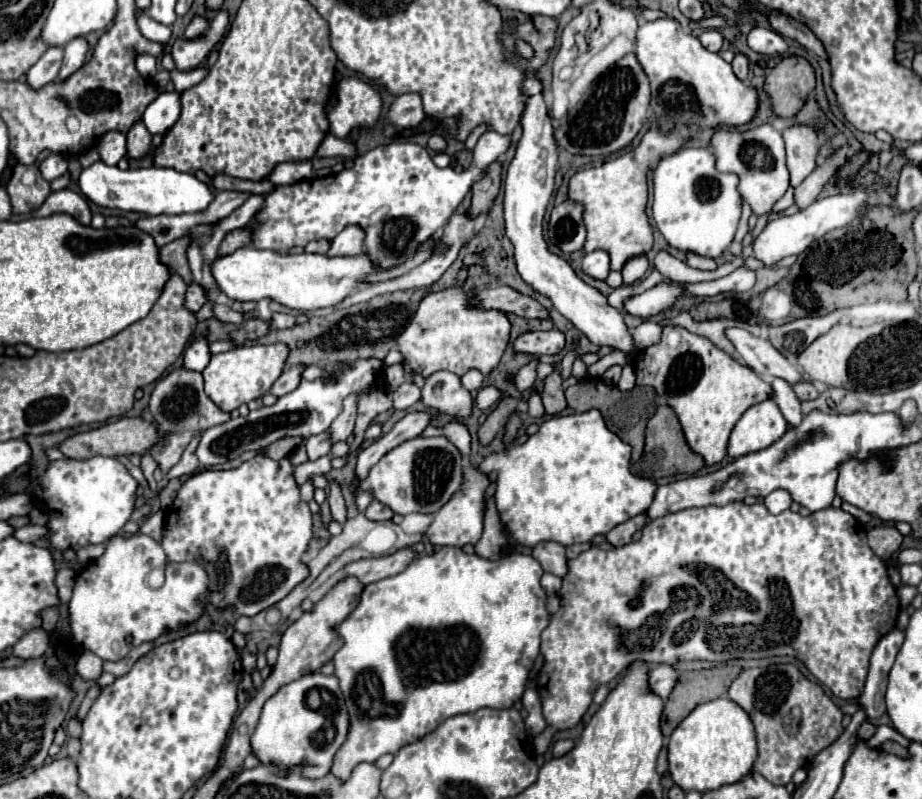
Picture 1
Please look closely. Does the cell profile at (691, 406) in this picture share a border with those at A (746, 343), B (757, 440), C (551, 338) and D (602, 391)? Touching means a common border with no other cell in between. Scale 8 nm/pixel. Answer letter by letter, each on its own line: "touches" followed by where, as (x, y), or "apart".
A: touches (750, 367)
B: touches (739, 419)
C: apart
D: touches (651, 387)

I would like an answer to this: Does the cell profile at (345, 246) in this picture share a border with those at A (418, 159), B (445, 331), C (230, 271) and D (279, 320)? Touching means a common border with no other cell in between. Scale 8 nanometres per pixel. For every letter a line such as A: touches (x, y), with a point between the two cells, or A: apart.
A: touches (352, 225)
B: apart
C: touches (343, 256)
D: apart

